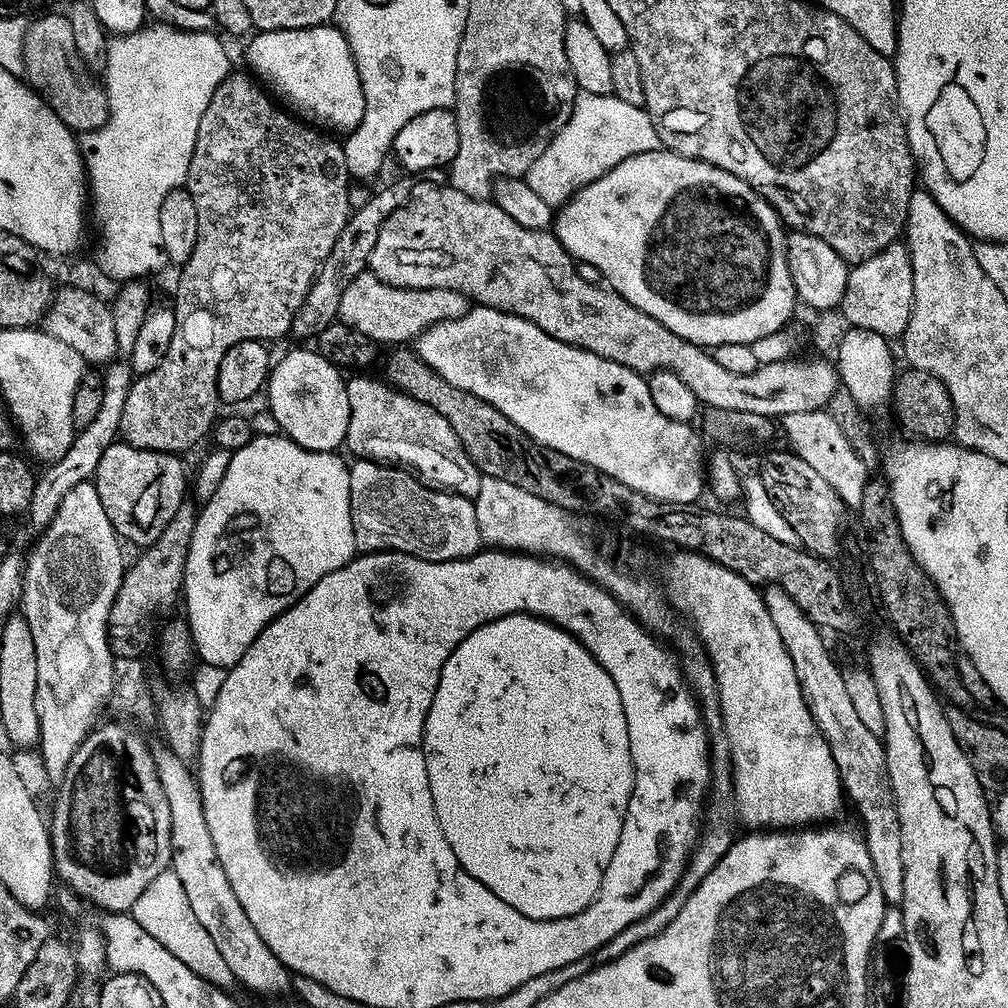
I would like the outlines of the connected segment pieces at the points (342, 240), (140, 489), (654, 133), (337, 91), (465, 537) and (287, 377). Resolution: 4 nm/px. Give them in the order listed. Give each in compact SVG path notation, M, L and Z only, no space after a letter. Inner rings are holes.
M396 180L393 184L378 189L361 208L359 205L349 215L342 234L338 234L338 242L334 242L334 250L330 250L330 254L324 260L323 268L320 269L310 286L310 290L306 290L306 298L302 302L302 306L298 306L298 314L294 314L291 335L300 339L297 341L308 342L304 340L310 339L311 336L312 339L319 338L322 330L326 330L326 326L337 323L342 306L342 294L346 290L346 286L360 272L368 268L368 259L374 250L374 242L378 242L378 234L382 230L386 218L390 218L390 214L394 214L394 210L401 208L408 201L408 197L409 193L404 192L403 182Z
M123 442L111 444L98 461L98 470L94 483L98 490L98 499L102 501L102 510L110 518L116 535L121 541L147 546L155 542L165 530L167 523L174 518L180 503L186 500L184 494L184 464L179 455L171 452L158 452L155 448L135 448Z
M579 91L570 118L562 130L558 130L550 146L542 150L538 162L530 166L526 179L544 202L563 206L578 190L614 170L618 162L634 154L655 152L660 147L658 130L654 130L654 122L644 108L630 106L630 102L622 102L622 98L614 94L603 96Z
M325 23L312 28L257 31L248 42L251 71L297 117L333 133L347 134L360 125L366 110L366 98L362 94L358 66L352 57L348 40L338 27Z
M356 458L348 469L352 535L361 553L401 552L430 562L461 560L481 551L476 505L467 496L433 488L411 471Z
M296 346L280 361L275 361L266 383L268 408L281 433L298 446L315 452L331 452L344 444L350 406L346 398L346 380L341 369L320 355Z

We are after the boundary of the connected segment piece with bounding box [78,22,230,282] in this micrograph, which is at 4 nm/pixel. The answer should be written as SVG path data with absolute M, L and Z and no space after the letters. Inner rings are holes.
M159 22L149 23L139 32L120 34L109 43L108 66L106 69L106 91L108 94L108 118L97 132L85 132L79 137L80 156L84 160L86 184L90 189L90 212L96 215L96 224L100 227L100 253L95 254L94 260L100 265L106 274L119 282L127 282L137 278L148 278L151 272L160 272L169 263L163 250L161 223L159 222L159 210L166 196L176 189L185 187L188 171L190 170L190 158L194 154L194 142L198 138L198 122L202 122L202 114L206 114L206 106L210 106L210 98L216 87L230 74L228 68L228 52L221 37L215 31L186 32L183 28L173 28L171 24Z

